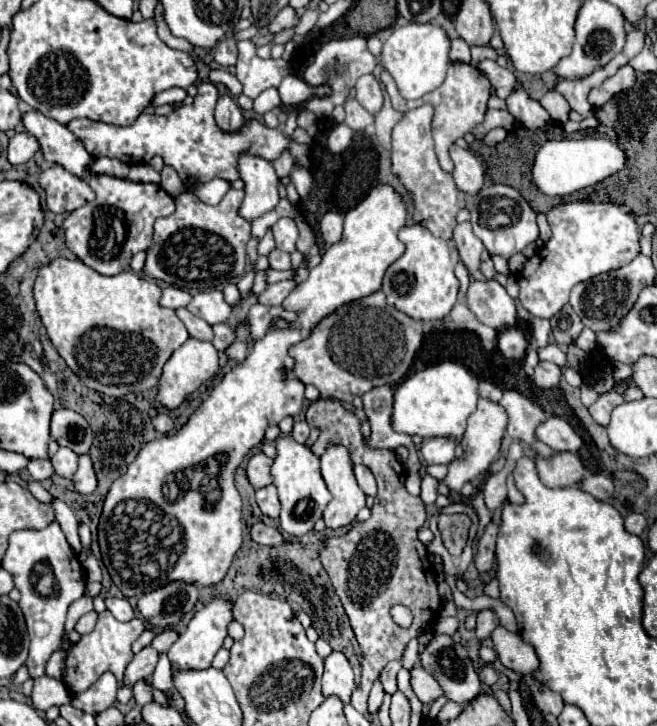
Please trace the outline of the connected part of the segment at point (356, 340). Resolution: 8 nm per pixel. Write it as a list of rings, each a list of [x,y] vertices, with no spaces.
[[[378,290],[366,298],[340,306],[338,312],[332,312],[326,318],[322,318],[312,328],[308,338],[294,344],[288,350],[288,354],[294,358],[294,366],[286,370],[284,378],[294,378],[294,380],[300,380],[302,384],[316,386],[322,398],[332,398],[342,404],[352,404],[354,396],[364,396],[366,392],[378,386],[396,386],[404,378],[416,350],[422,344],[420,330],[422,330],[422,324],[418,320],[412,320],[408,314],[388,306],[384,292]]]

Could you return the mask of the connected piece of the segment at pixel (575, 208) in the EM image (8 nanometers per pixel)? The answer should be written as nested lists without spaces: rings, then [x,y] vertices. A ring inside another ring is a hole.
[[[568,202],[568,204],[560,204],[554,206],[548,214],[548,224],[552,228],[552,238],[542,246],[540,252],[536,252],[532,258],[528,258],[522,266],[522,270],[518,272],[518,286],[520,286],[520,302],[522,306],[538,316],[538,318],[552,318],[556,312],[560,312],[560,308],[568,302],[568,294],[570,290],[580,284],[586,282],[602,272],[610,272],[616,270],[628,262],[632,262],[640,253],[640,230],[636,220],[632,218],[632,214],[612,202]]]

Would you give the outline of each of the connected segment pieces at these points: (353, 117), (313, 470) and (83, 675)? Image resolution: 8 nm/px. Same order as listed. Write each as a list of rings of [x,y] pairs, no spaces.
[[[346,100],[344,108],[346,108],[346,126],[350,126],[352,130],[362,132],[366,130],[366,126],[374,124],[374,116],[368,110],[364,110],[356,100]]]
[[[286,434],[276,438],[274,444],[276,444],[276,458],[270,474],[274,478],[274,486],[278,488],[278,496],[282,502],[280,528],[288,534],[302,536],[312,530],[316,520],[322,518],[322,512],[332,496],[320,474],[320,458],[314,456],[308,446],[298,444],[296,440],[292,440],[292,436]]]
[[[104,610],[98,616],[96,628],[90,634],[84,634],[76,644],[70,646],[66,660],[64,660],[64,684],[72,694],[88,690],[104,672],[112,672],[118,682],[124,680],[124,670],[130,664],[134,652],[132,652],[132,642],[144,632],[146,622],[144,618],[132,618],[130,622],[120,622],[116,620],[108,610]]]

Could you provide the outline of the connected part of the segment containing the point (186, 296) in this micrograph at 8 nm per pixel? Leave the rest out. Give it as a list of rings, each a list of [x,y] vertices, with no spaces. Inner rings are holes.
[[[168,286],[162,290],[162,300],[160,304],[166,306],[166,308],[182,308],[182,306],[188,306],[192,300],[192,294],[186,292],[186,290],[180,290],[176,286]]]

